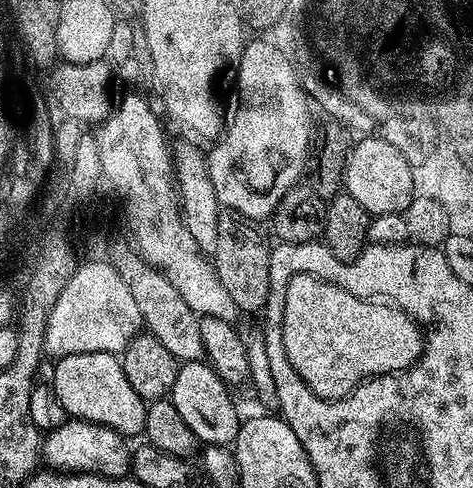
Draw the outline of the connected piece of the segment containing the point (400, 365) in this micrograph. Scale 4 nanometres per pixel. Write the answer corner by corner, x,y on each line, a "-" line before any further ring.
299,272
287,284
283,337
293,370
323,400
345,400
364,380
414,368
425,351
424,329
412,316
389,304
357,298
312,272

